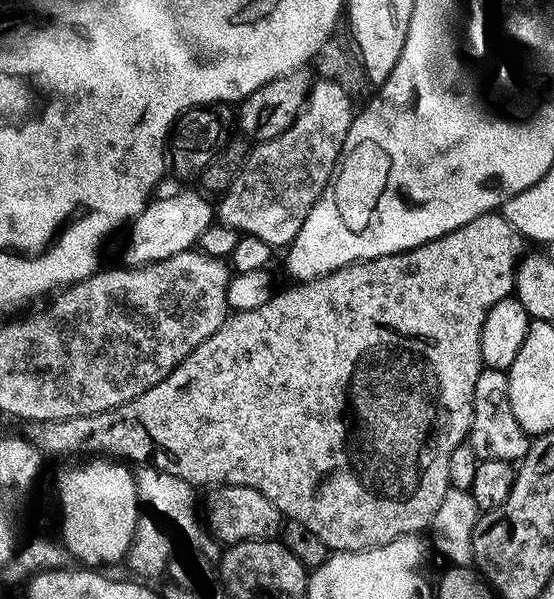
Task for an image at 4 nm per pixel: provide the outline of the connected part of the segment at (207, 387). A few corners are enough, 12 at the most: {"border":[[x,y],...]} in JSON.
{"border":[[503,213],[229,313],[41,454],[254,488],[332,552],[431,527]]}

